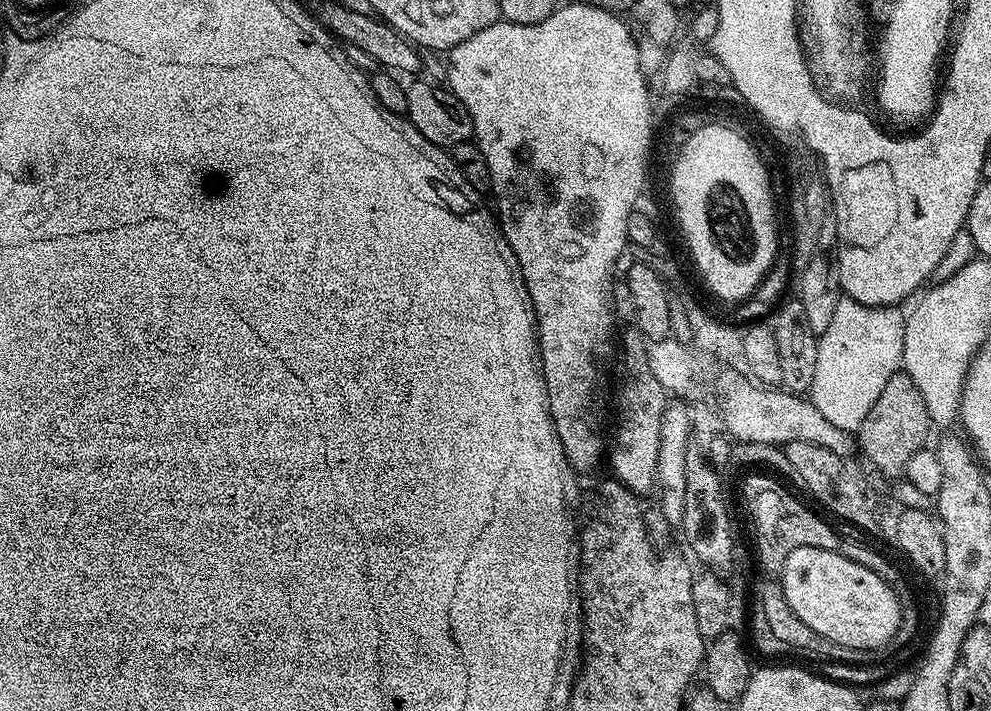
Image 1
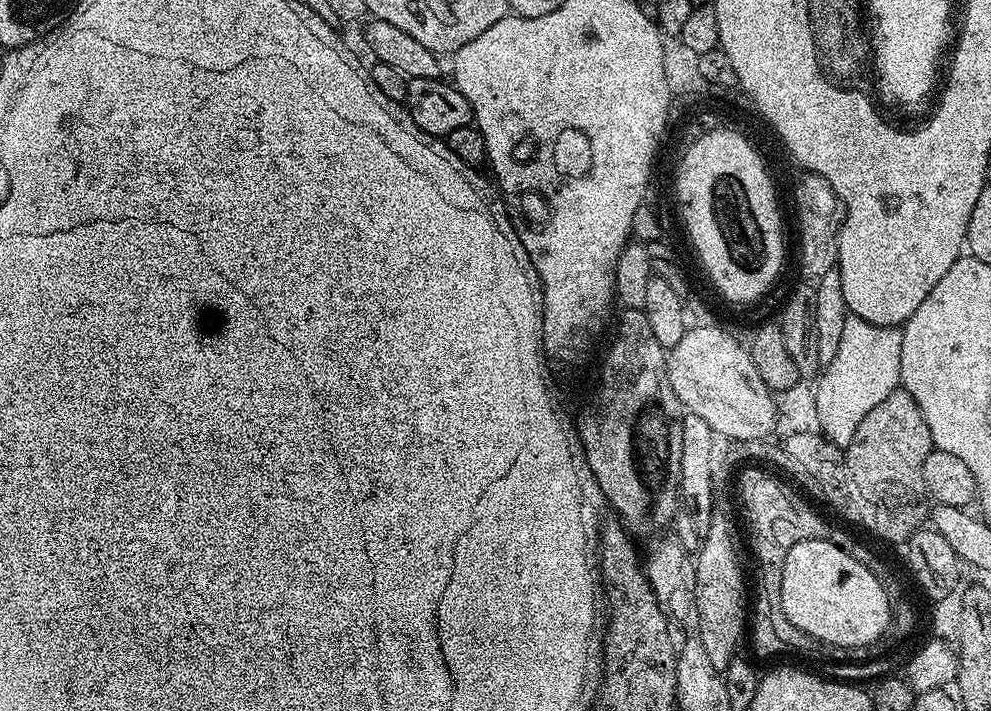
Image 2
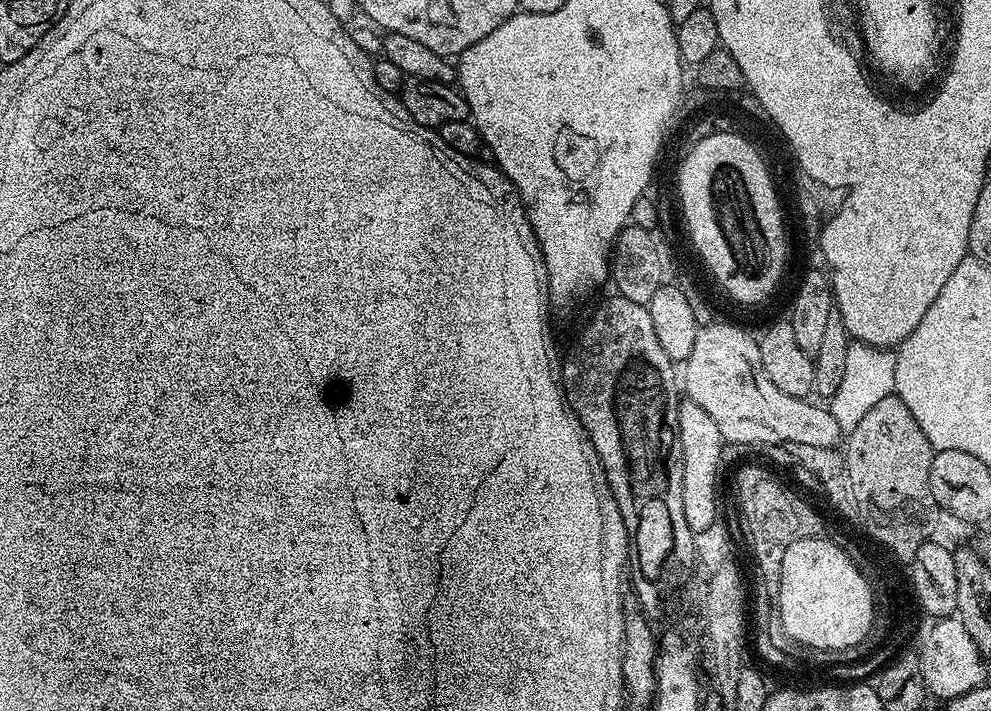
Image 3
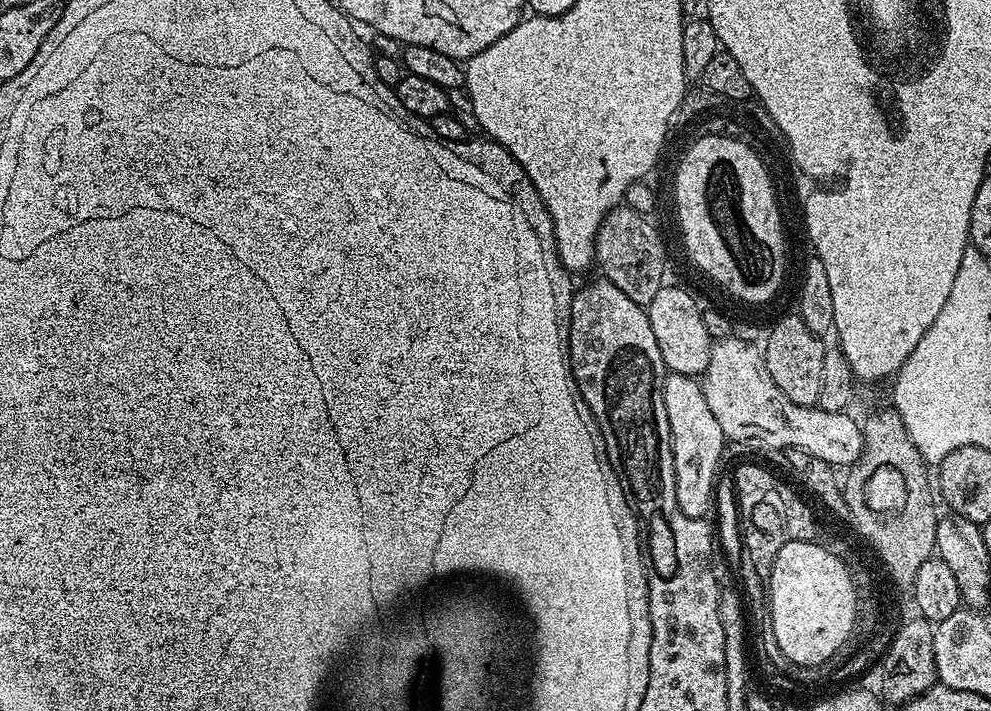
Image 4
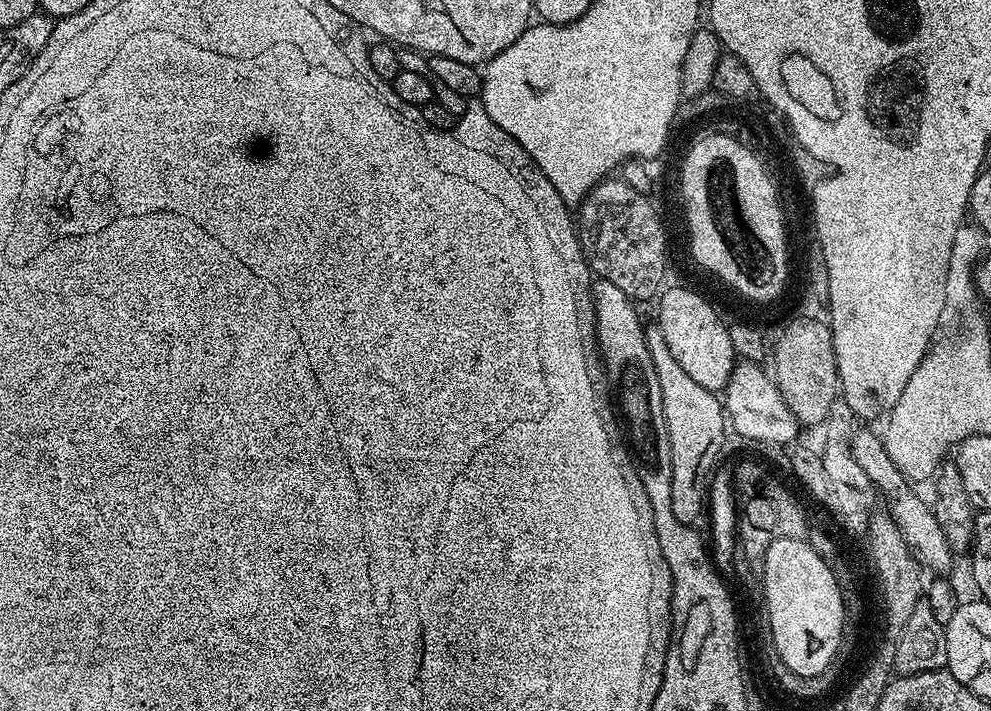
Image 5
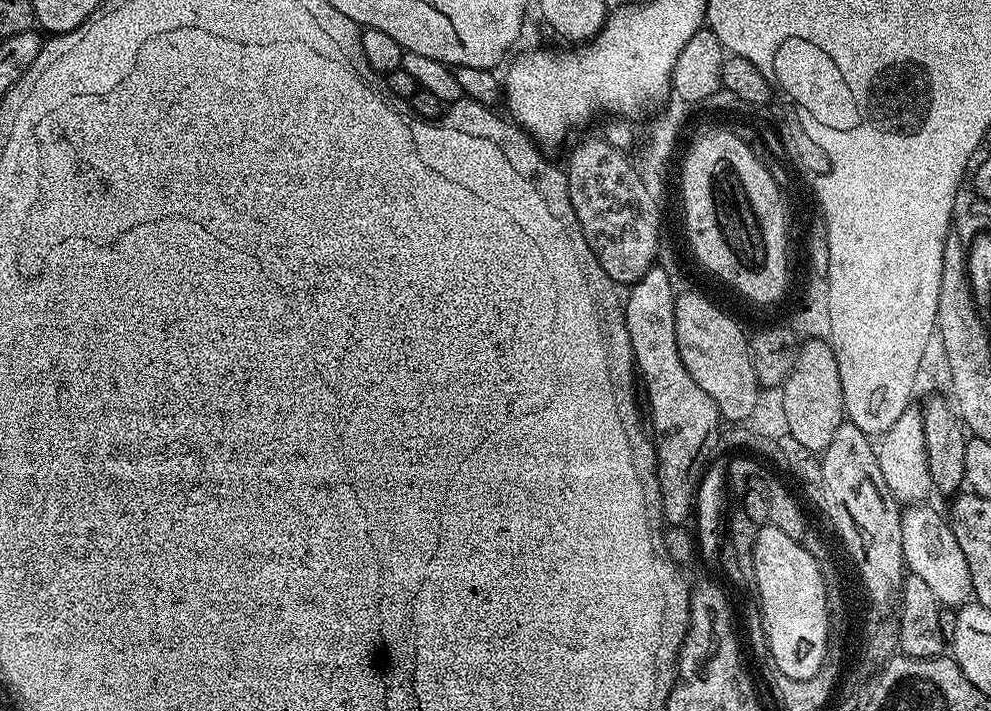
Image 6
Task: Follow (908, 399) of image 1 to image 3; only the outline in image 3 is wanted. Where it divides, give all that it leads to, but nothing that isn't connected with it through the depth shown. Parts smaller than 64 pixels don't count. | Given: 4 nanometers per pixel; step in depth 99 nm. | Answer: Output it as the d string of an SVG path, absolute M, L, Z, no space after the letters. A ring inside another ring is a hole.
M895 393L887 395L858 422L854 430L847 433L844 444L847 444L844 457L849 484L856 494L864 520L870 524L870 530L878 538L884 538L886 544L890 544L898 554L916 554L918 548L935 535L933 533L942 519L942 513L930 490L930 466L933 465L936 449L926 438L914 414L900 396Z

